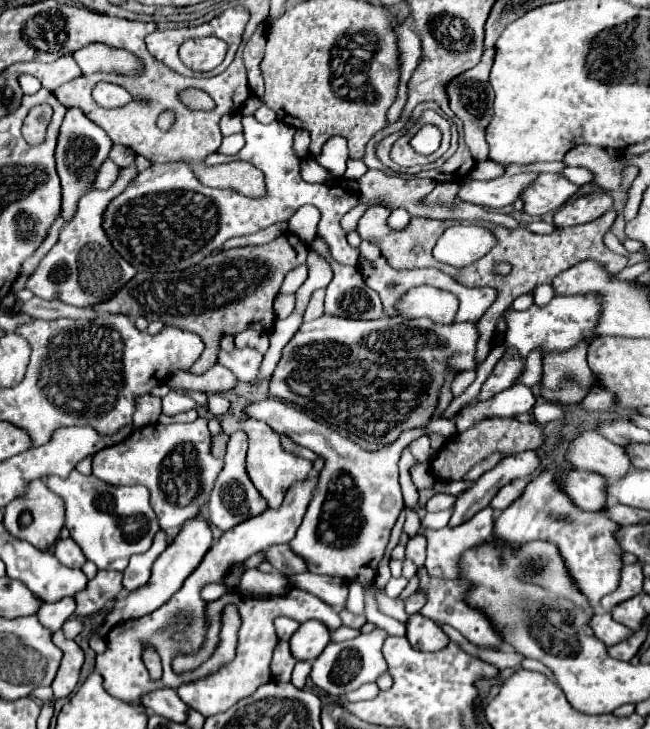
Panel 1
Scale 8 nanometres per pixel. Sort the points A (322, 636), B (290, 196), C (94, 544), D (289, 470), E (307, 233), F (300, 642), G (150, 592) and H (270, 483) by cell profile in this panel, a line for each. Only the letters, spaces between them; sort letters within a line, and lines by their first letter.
A F
B
C
D H
E
G

